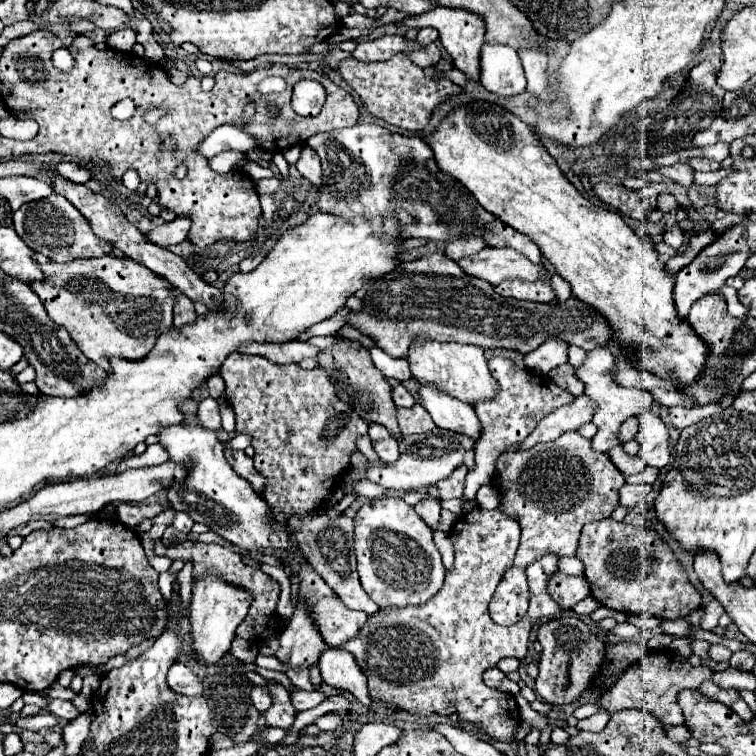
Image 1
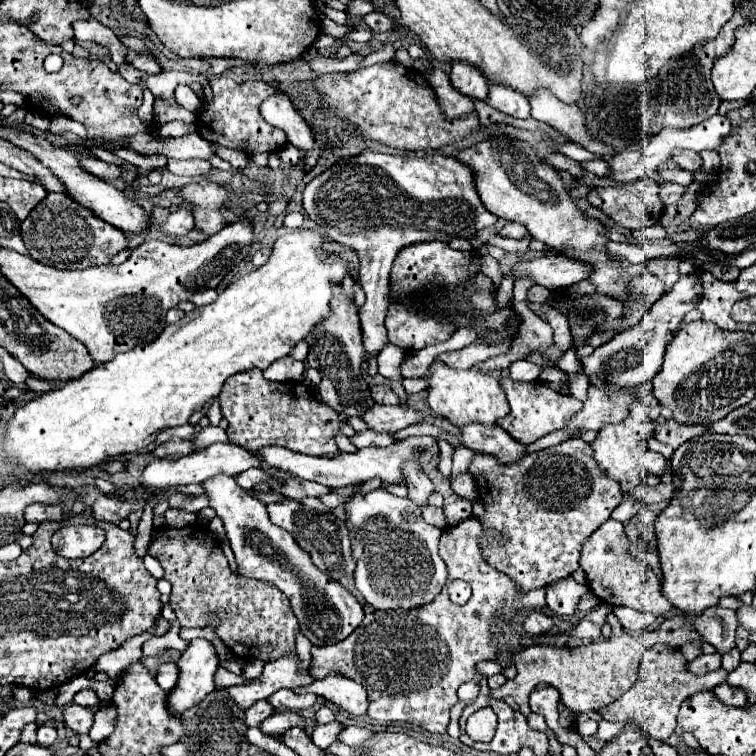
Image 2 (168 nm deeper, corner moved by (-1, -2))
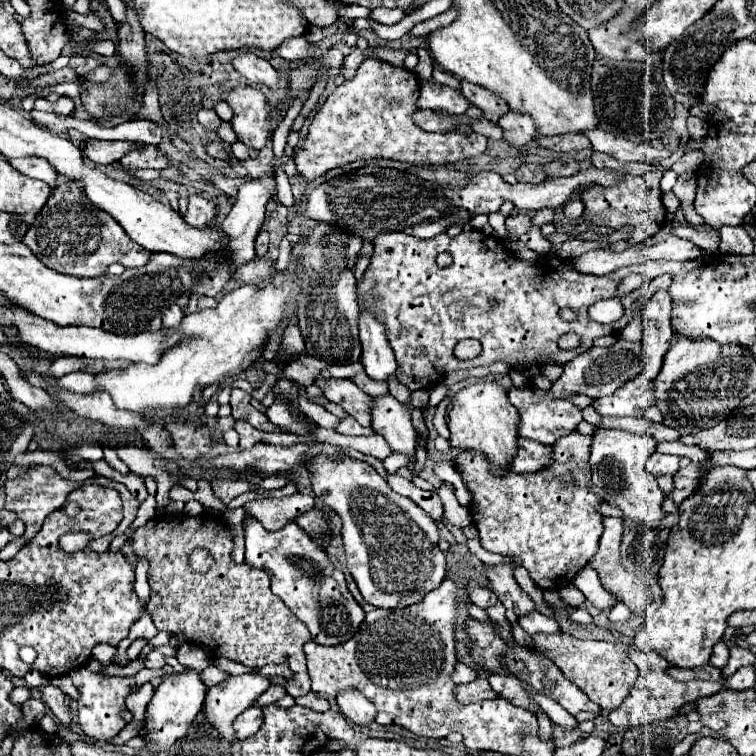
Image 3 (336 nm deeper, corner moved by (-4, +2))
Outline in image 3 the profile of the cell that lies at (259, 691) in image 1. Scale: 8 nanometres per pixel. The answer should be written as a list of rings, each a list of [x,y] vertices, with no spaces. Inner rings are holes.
[[[252,706],[252,708],[244,710],[244,712],[236,718],[236,724],[234,724],[236,734],[238,734],[236,740],[244,740],[244,738],[256,734],[256,732],[260,730],[262,720],[264,720],[264,712],[262,712],[260,706]]]

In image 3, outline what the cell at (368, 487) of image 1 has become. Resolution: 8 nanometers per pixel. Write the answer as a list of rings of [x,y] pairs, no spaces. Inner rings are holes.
[[[296,492],[286,498],[252,500],[244,506],[244,510],[252,512],[266,528],[278,528],[280,524],[292,520],[292,516],[298,516],[300,512],[308,512],[308,508],[312,508],[314,502],[316,502],[314,496]]]

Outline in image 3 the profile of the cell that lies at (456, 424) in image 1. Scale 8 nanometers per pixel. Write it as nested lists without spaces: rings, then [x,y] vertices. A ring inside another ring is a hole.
[[[518,436],[518,452],[510,462],[512,472],[538,472],[548,466],[552,446],[538,444],[534,440],[526,440]]]

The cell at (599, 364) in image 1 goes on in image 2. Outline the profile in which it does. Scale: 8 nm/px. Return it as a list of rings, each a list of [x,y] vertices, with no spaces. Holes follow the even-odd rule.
[[[635,400],[631,404],[631,414],[619,422],[619,424],[605,424],[595,442],[591,444],[593,448],[593,458],[597,462],[597,466],[615,482],[619,482],[621,486],[621,492],[623,496],[631,496],[631,492],[639,486],[643,486],[643,474],[645,474],[645,468],[641,466],[641,458],[643,454],[647,452],[647,440],[653,436],[653,430],[655,430],[655,424],[651,424],[653,420],[649,418],[649,408],[641,402],[641,400]]]

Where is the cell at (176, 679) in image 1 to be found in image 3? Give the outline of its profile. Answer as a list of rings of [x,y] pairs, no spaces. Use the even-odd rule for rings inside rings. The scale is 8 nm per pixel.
[[[152,650],[152,652],[144,658],[144,664],[146,664],[146,668],[160,670],[160,668],[166,666],[166,658],[164,658],[164,654],[162,654],[160,650]]]

